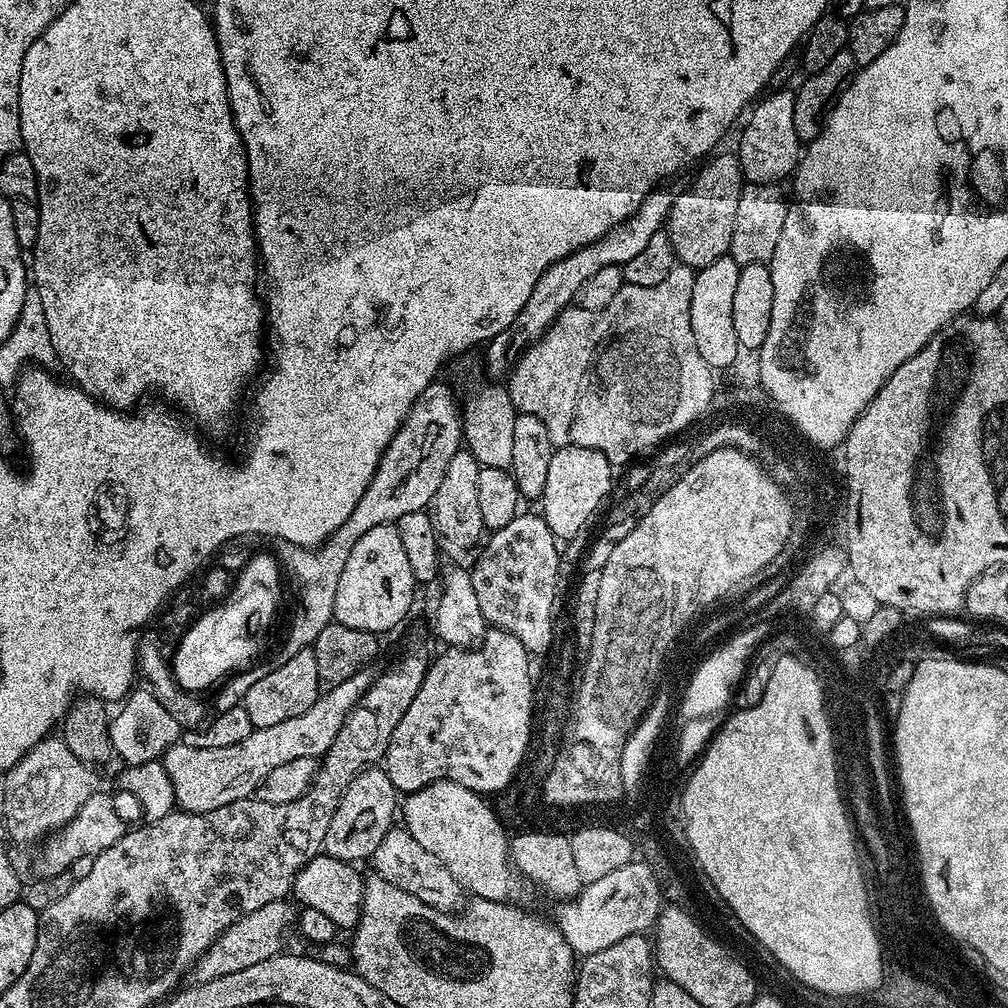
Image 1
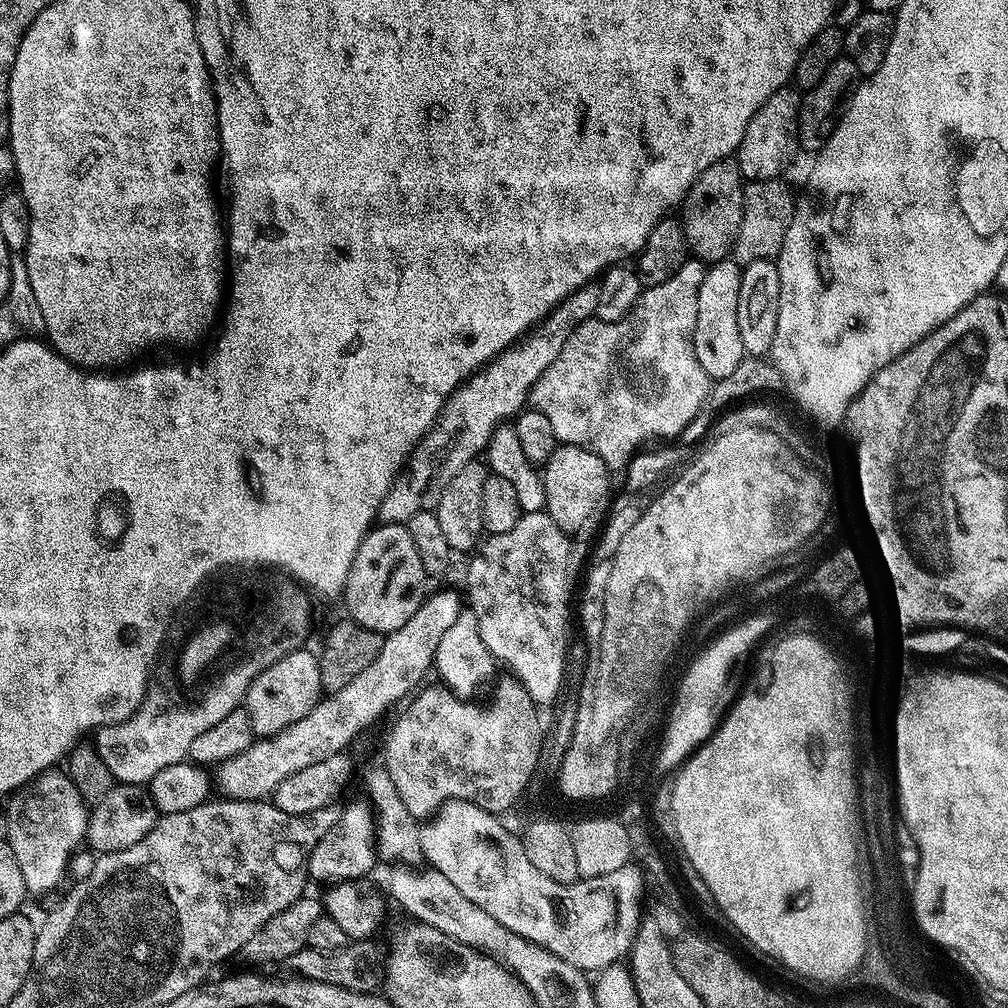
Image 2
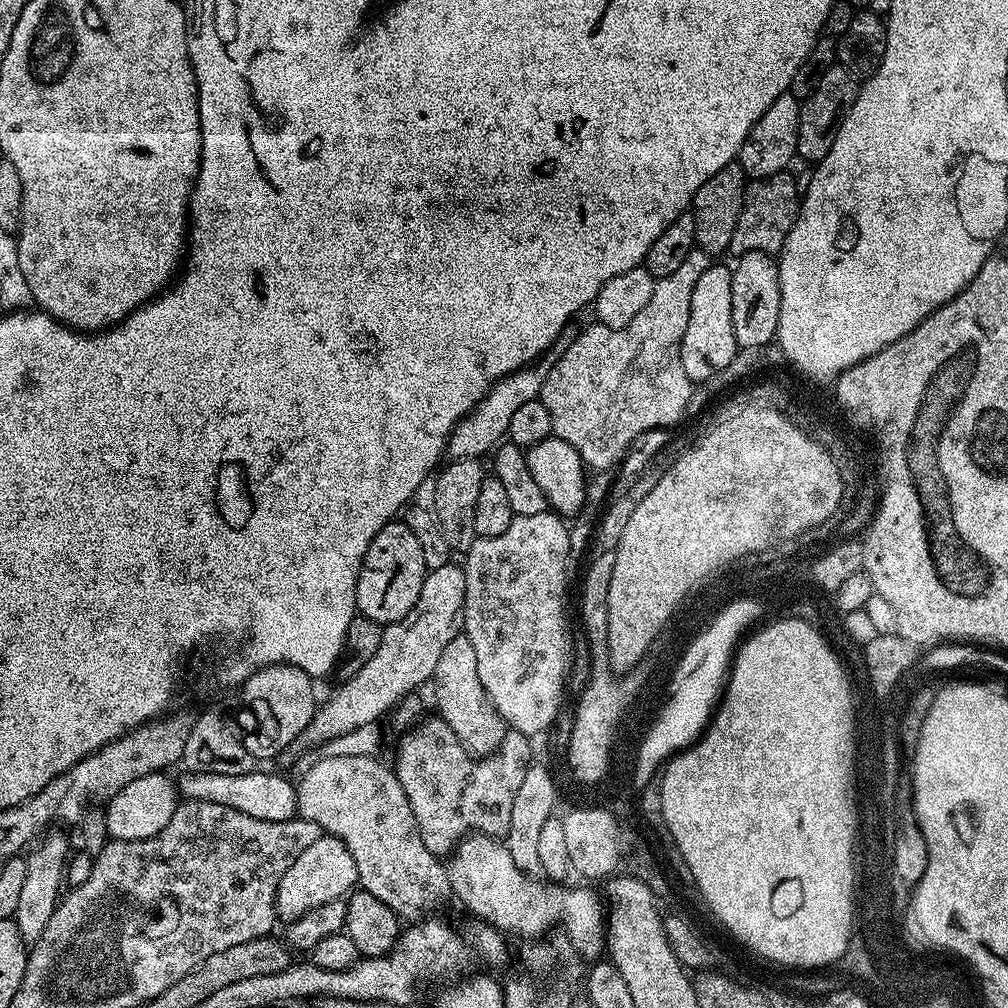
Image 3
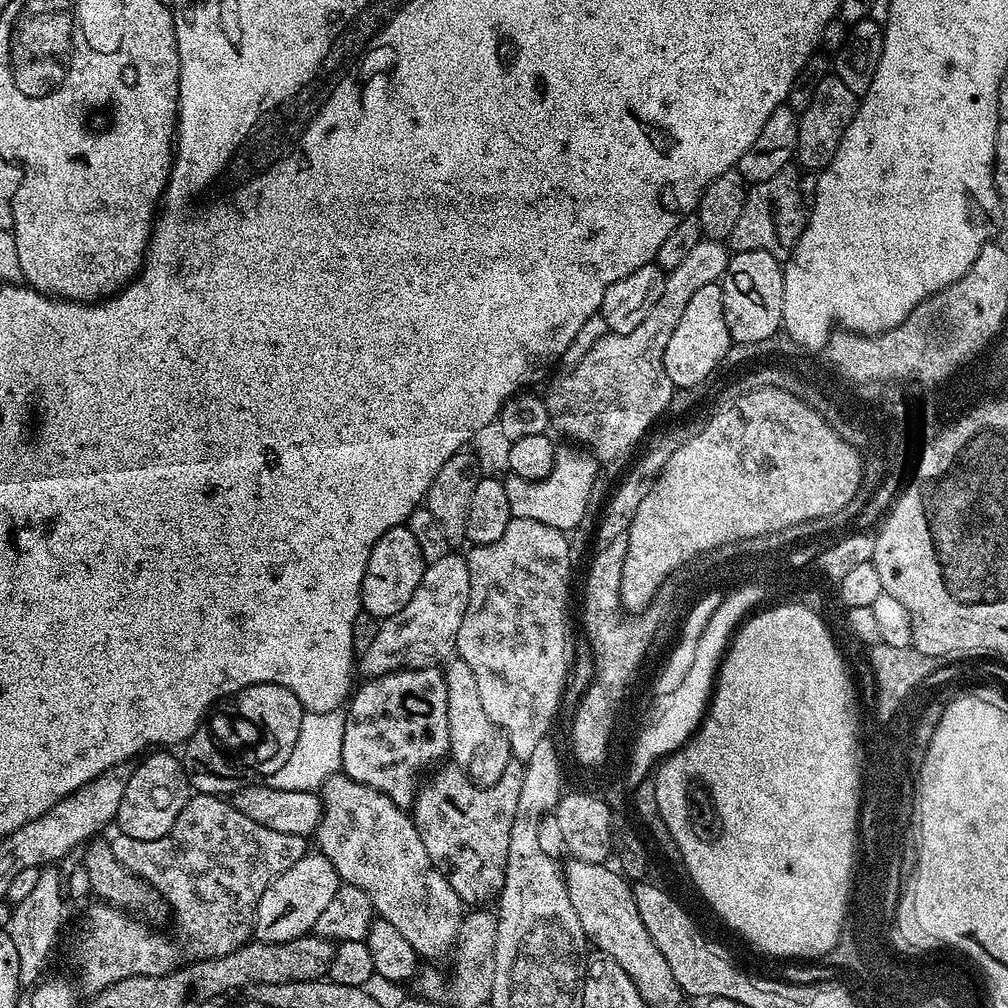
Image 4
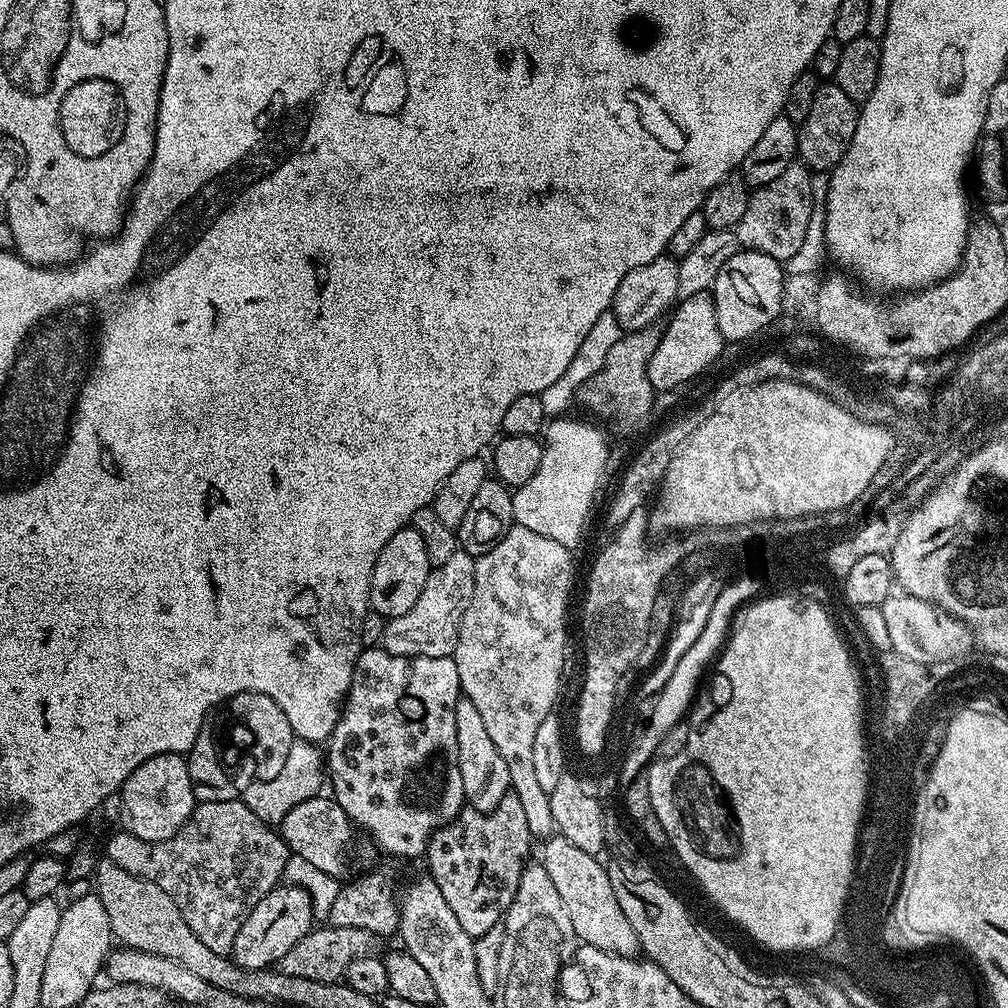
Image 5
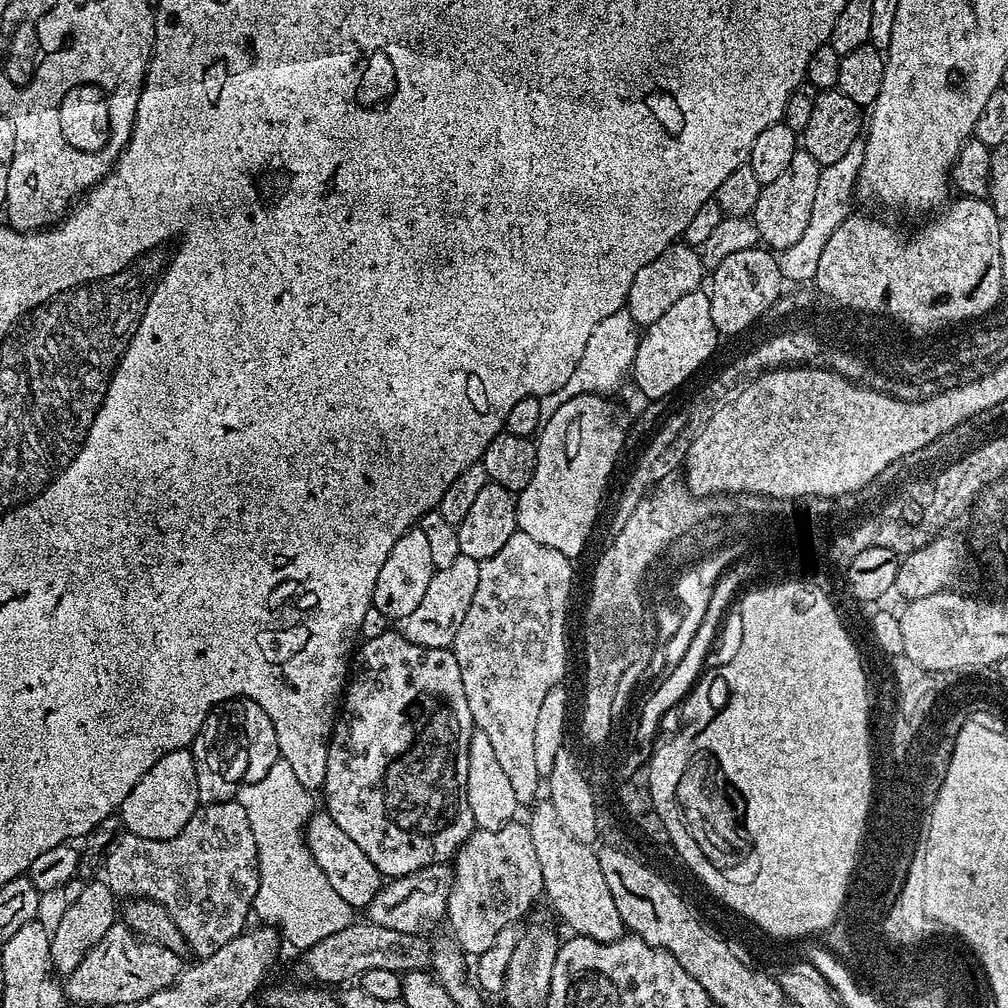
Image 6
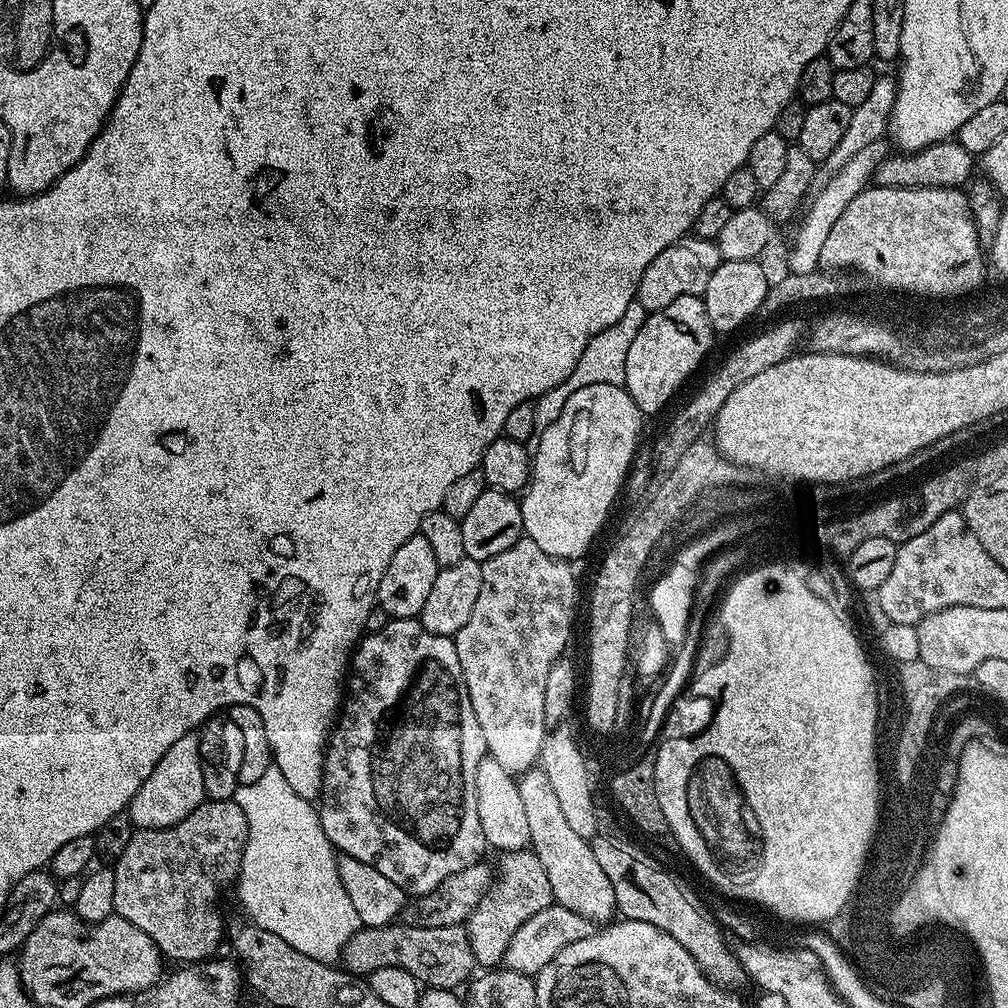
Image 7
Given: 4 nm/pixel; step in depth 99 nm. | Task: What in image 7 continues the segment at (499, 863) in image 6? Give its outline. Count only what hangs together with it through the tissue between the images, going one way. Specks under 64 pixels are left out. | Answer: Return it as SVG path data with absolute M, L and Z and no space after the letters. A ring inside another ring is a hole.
M505 851L499 858L500 872L498 868L498 875L489 886L488 893L481 898L466 921L470 950L474 950L477 965L484 970L495 969L503 961L510 938L514 938L514 932L528 918L534 918L538 910L546 910L546 906L554 903L550 878L546 878L542 862L538 862L532 851Z

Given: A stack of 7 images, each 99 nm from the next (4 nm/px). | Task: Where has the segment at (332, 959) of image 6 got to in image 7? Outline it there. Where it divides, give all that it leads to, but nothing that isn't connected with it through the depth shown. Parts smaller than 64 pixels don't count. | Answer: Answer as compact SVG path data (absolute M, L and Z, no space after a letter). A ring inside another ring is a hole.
M393 922L377 928L362 926L358 929L350 938L350 942L346 942L343 950L344 971L351 972L357 978L366 978L374 970L382 970L385 966L398 966L398 970L406 970L414 974L420 985L429 988L456 990L459 989L459 984L464 986L469 983L478 965L474 958L474 950L470 950L467 927L458 924L422 926L415 922L400 923Z

